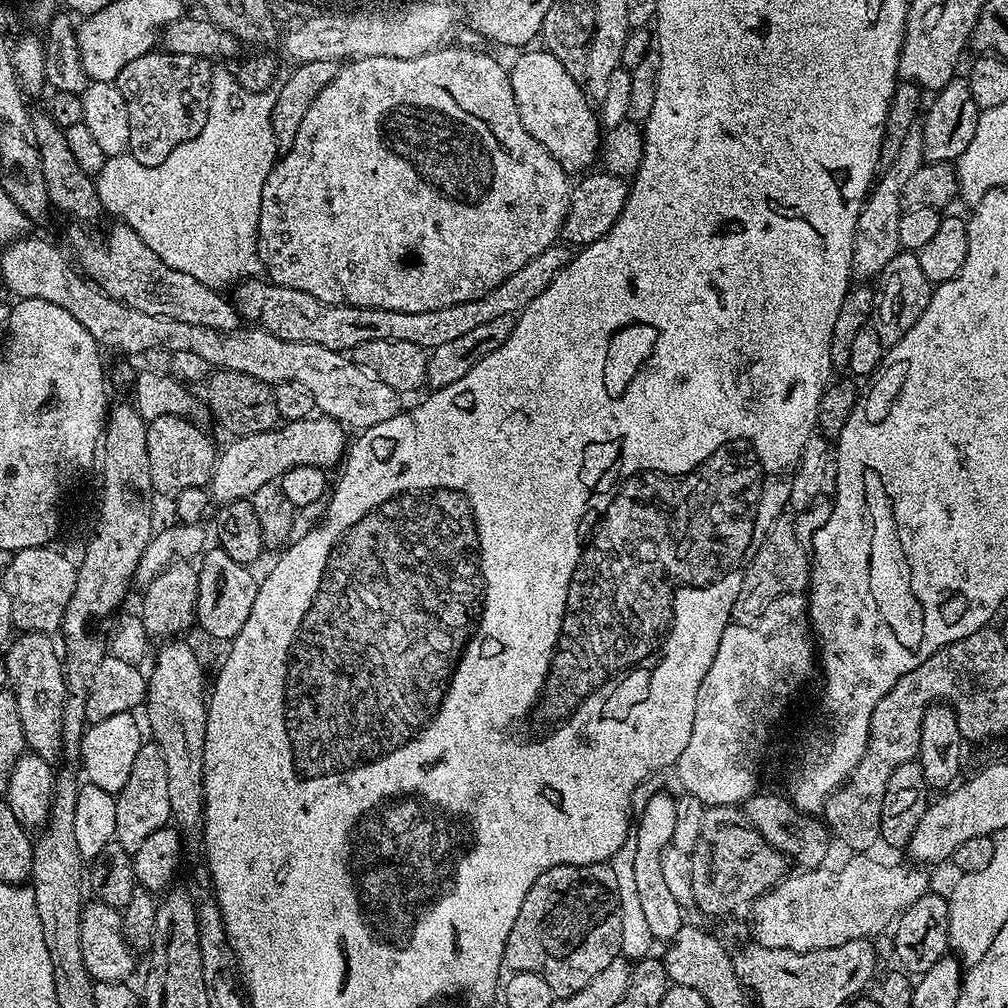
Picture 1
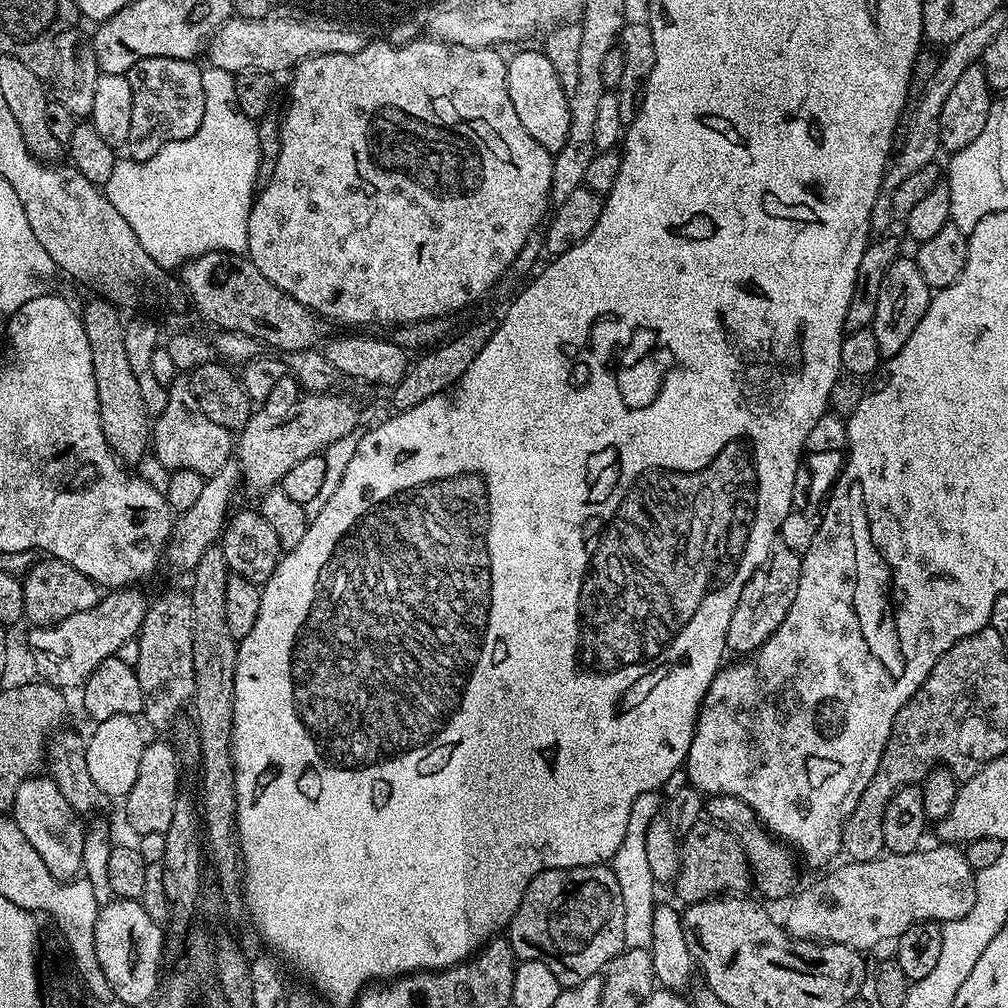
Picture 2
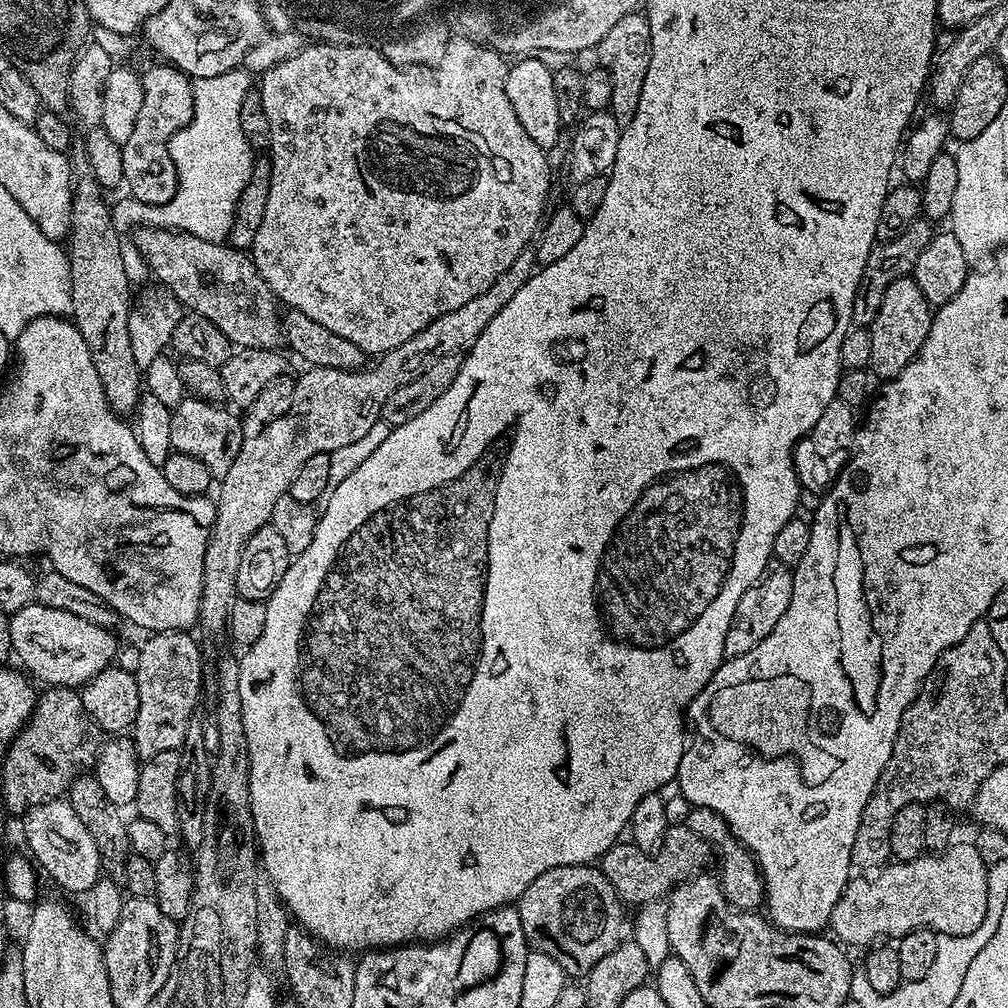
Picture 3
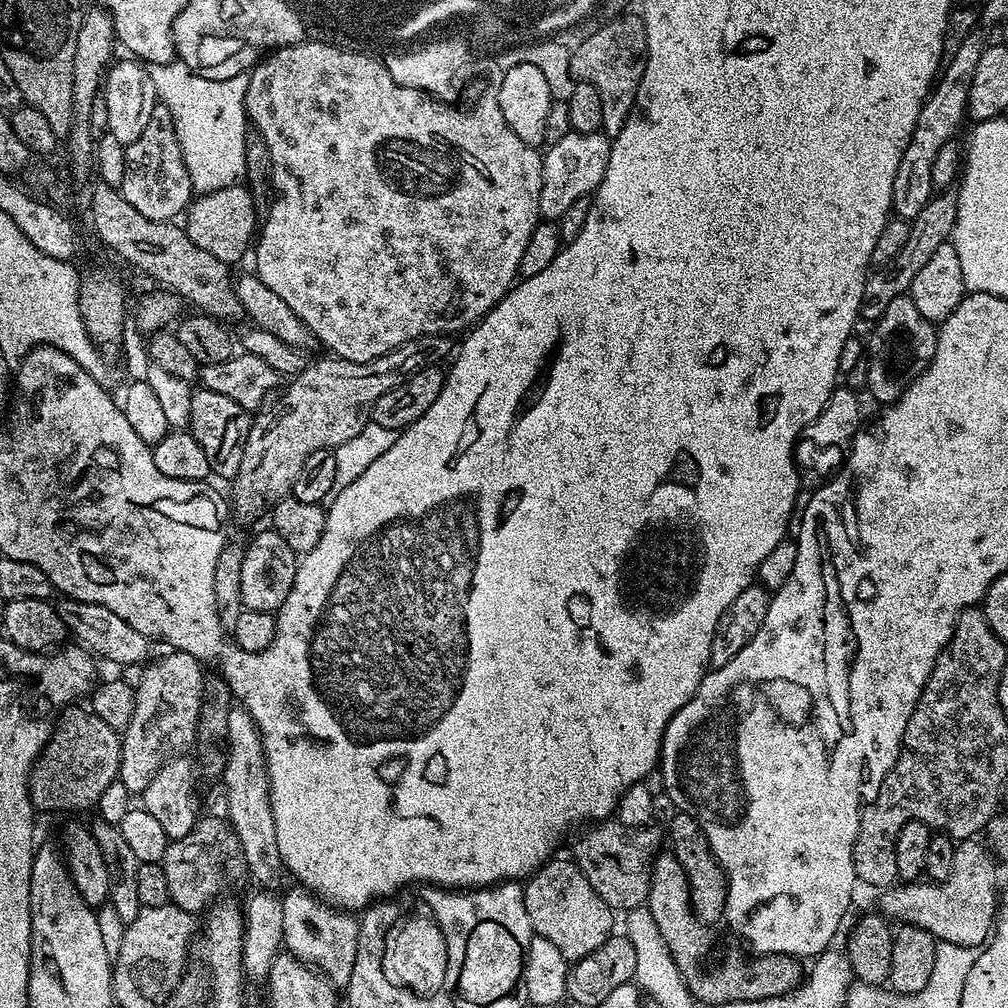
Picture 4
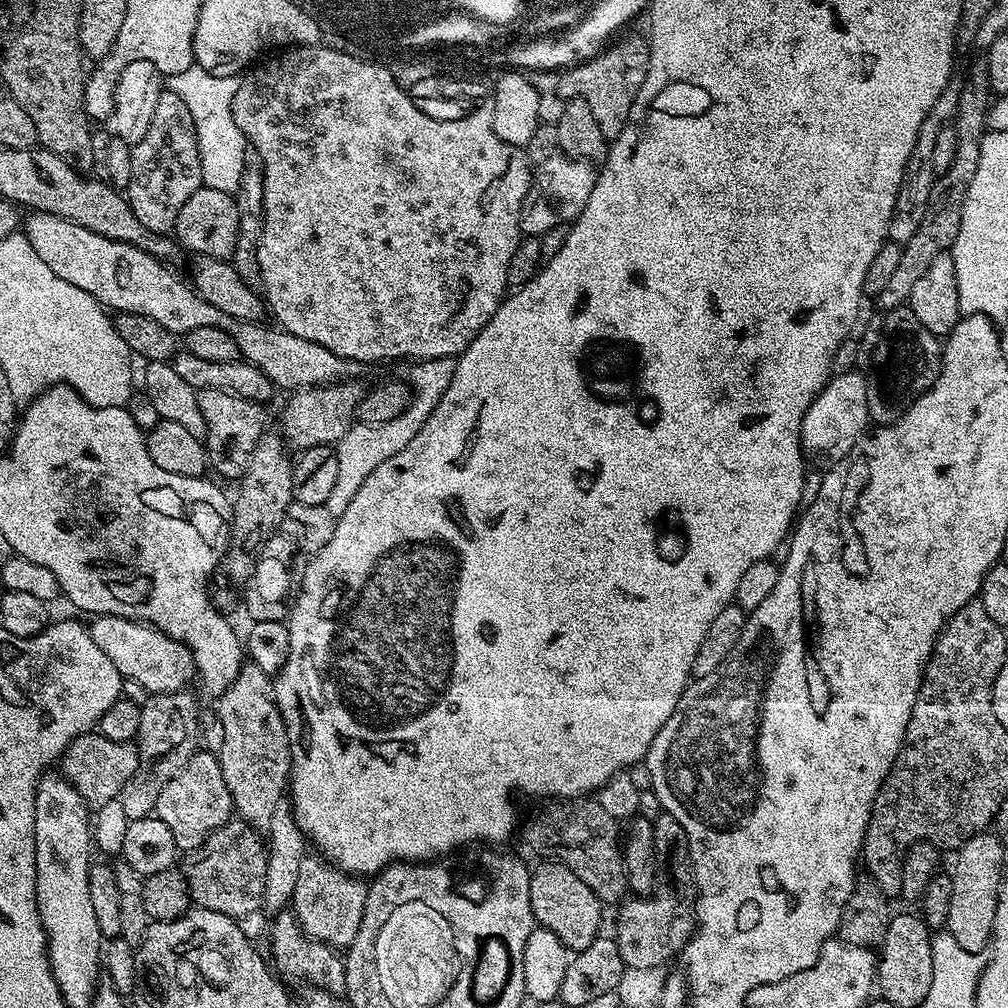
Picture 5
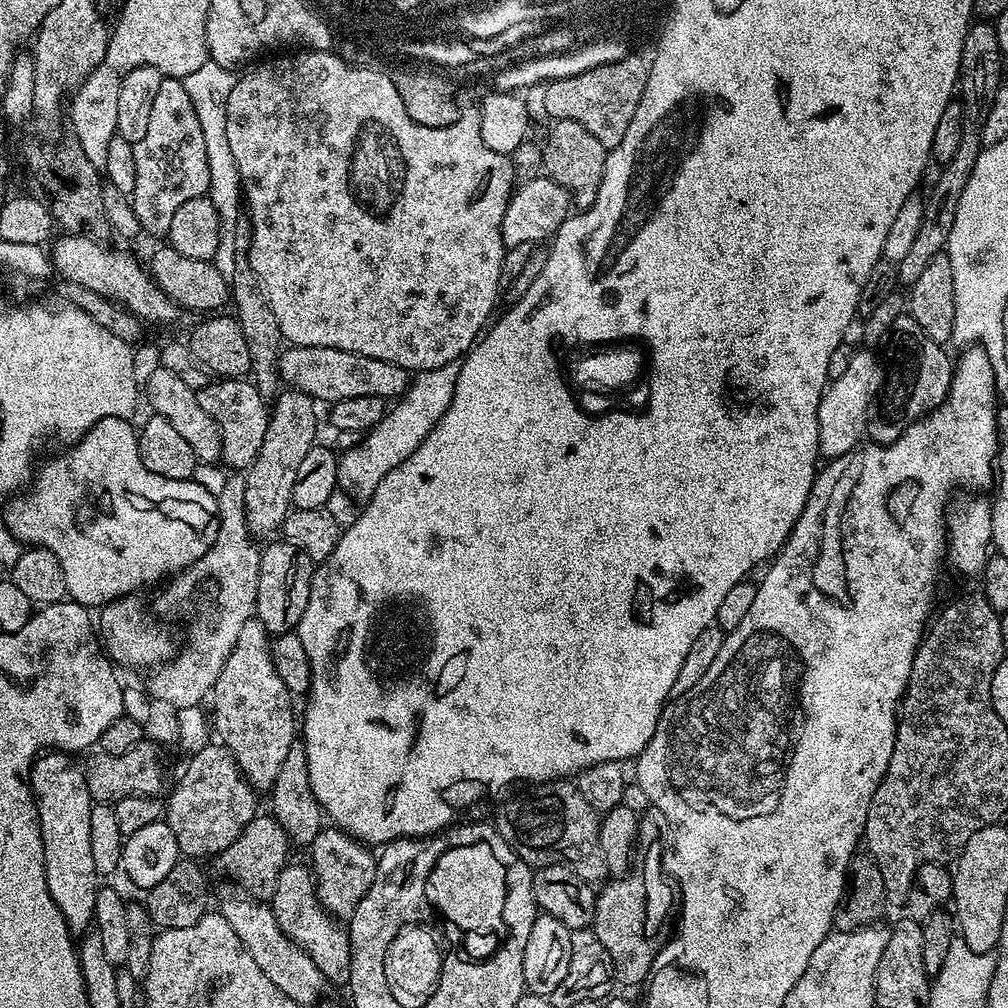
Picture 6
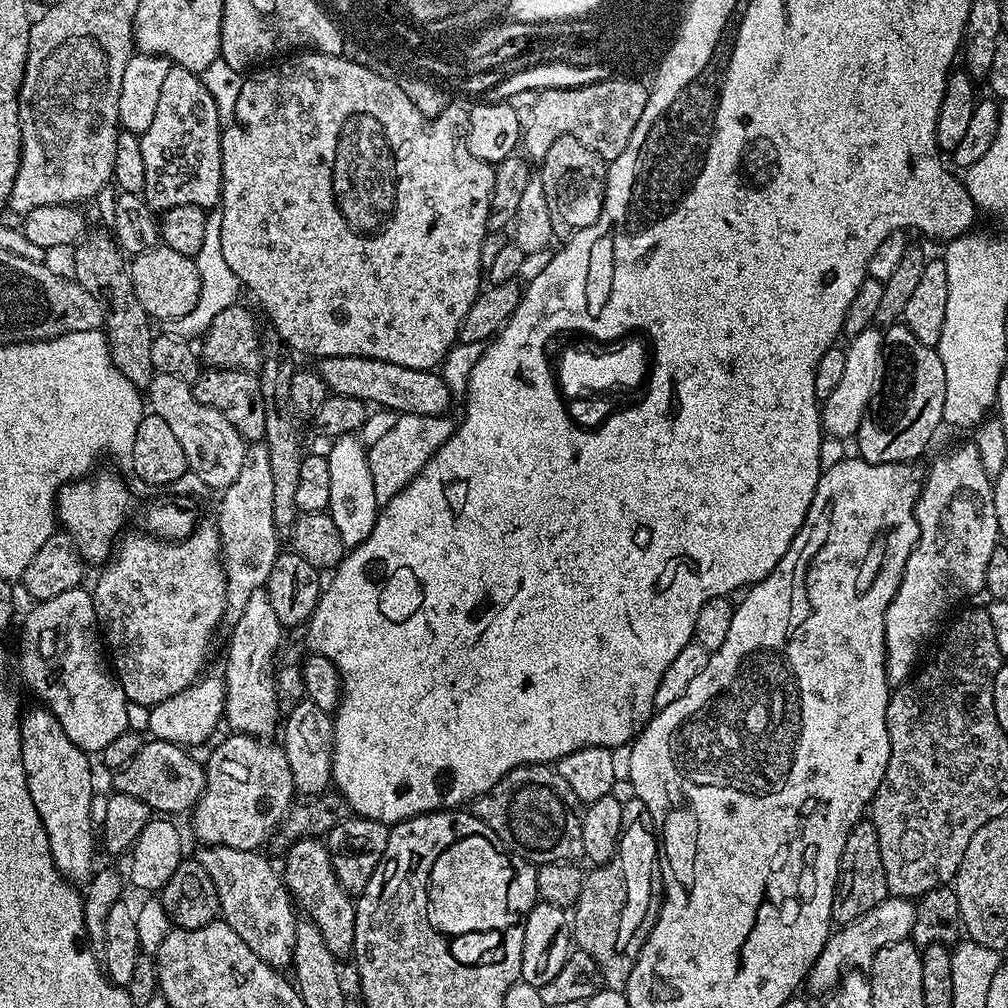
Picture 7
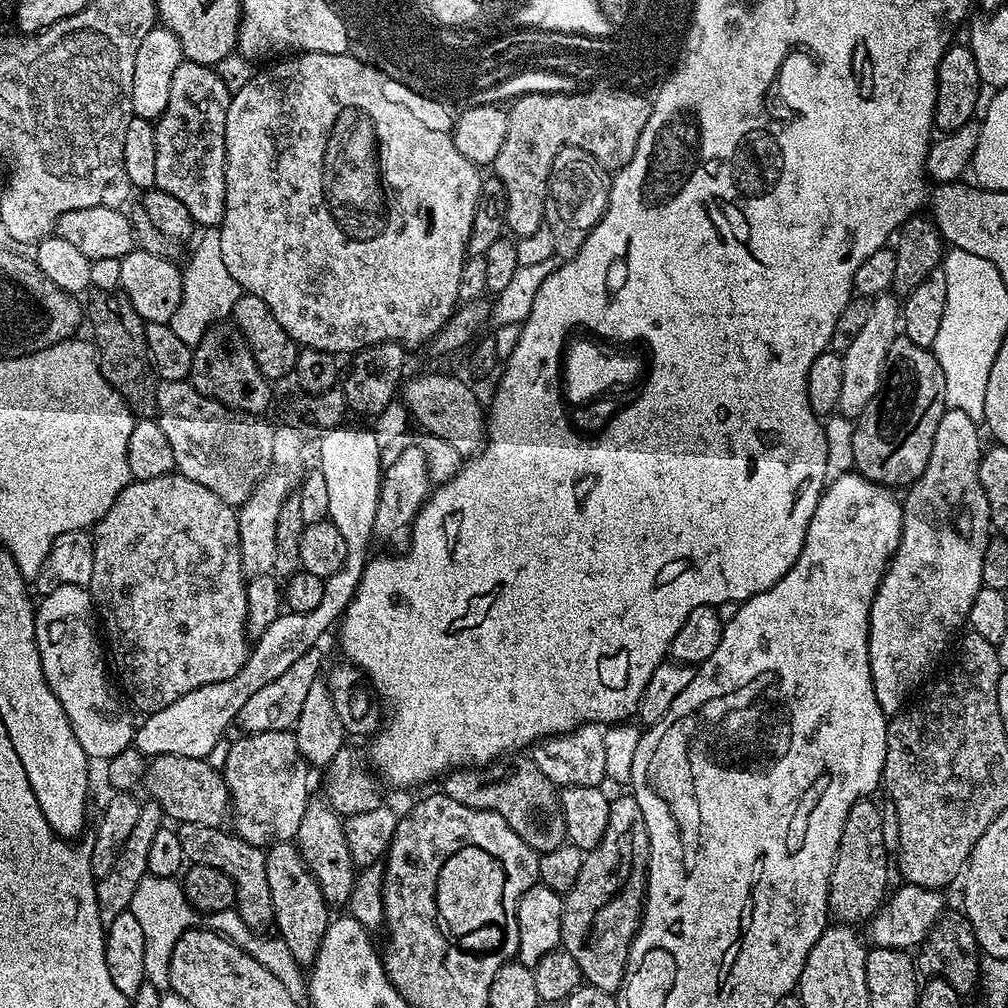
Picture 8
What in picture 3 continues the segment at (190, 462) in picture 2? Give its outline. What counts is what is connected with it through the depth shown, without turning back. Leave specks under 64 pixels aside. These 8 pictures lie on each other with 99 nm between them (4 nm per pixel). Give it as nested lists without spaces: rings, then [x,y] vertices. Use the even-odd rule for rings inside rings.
[[[185,398],[171,409],[166,420],[171,447],[182,454],[190,454],[190,458],[198,458],[198,462],[206,462],[206,470],[210,470],[214,478],[222,478],[226,470],[234,466],[234,458],[238,458],[243,442],[241,417],[220,407],[224,406],[210,400]]]

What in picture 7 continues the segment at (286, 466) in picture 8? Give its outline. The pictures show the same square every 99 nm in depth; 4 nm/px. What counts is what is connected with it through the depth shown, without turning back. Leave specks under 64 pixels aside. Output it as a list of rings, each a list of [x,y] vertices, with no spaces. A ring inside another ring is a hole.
[[[256,442],[249,447],[238,476],[228,488],[223,489],[221,496],[224,497],[220,500],[220,513],[214,517],[214,523],[220,532],[220,555],[226,578],[223,623],[231,626],[238,622],[246,606],[246,598],[250,598],[254,590],[267,585],[270,566],[274,566],[278,555],[278,533],[274,526],[274,478],[268,449],[263,443]]]

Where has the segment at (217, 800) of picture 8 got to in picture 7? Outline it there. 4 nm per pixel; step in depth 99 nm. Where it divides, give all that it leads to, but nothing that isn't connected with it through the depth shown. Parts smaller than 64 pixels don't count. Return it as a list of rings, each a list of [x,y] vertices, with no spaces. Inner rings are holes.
[[[149,739],[138,750],[133,760],[115,773],[112,784],[121,792],[121,797],[145,804],[156,814],[184,812],[195,808],[204,792],[204,764],[196,761],[187,747],[170,741]]]

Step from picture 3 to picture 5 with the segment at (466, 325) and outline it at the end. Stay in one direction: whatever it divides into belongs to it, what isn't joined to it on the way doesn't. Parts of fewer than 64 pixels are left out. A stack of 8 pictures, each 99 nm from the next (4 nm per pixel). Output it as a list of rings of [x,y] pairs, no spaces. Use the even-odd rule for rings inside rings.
[[[337,382],[335,384],[320,384],[317,388],[301,388],[288,400],[288,405],[284,408],[284,413],[280,416],[279,431],[282,433],[283,439],[287,441],[293,449],[303,450],[305,448],[313,448],[314,446],[322,446],[323,444],[334,446],[342,438],[342,434],[346,434],[346,430],[351,428],[357,419],[356,407],[360,405],[360,400],[364,397],[365,385],[356,384],[360,382]]]

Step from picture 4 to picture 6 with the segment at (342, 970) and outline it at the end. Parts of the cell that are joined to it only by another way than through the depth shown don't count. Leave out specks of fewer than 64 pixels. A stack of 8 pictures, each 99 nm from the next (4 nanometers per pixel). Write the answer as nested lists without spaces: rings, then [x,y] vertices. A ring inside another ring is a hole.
[[[324,826],[310,845],[310,852],[312,877],[316,879],[316,893],[321,906],[334,917],[351,917],[352,912],[358,910],[358,902],[366,898],[366,890],[370,890],[376,877],[377,857],[373,849],[367,844],[361,844],[340,828]]]

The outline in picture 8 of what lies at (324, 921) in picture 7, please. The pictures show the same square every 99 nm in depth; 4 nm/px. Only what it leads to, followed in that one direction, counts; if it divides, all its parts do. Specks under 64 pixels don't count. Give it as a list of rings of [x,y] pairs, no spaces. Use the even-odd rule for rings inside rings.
[[[309,799],[306,814],[302,818],[302,826],[298,826],[294,843],[308,864],[308,869],[314,874],[328,904],[347,905],[358,872],[350,858],[350,846],[346,846],[344,820],[335,812],[327,799]]]

